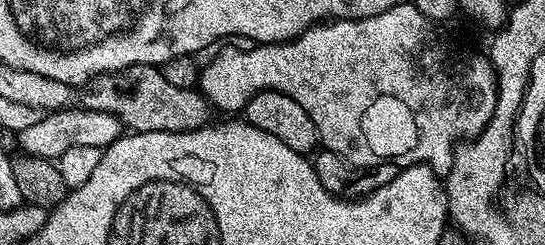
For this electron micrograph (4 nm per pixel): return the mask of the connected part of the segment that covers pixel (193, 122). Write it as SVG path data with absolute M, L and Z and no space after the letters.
M136 65L127 71L99 75L97 79L90 80L81 92L80 103L83 108L92 111L112 113L131 132L195 131L207 126L212 114L211 105L201 91L176 89L176 85L171 85L157 66L148 65Z

